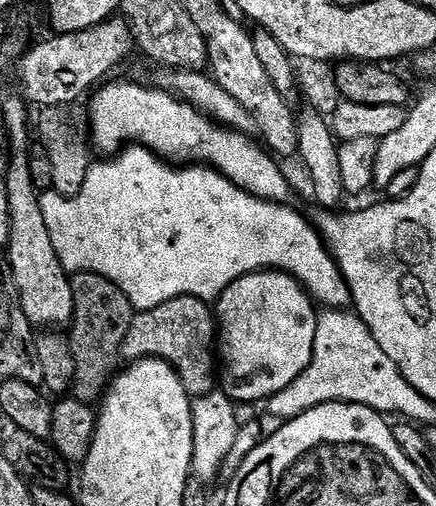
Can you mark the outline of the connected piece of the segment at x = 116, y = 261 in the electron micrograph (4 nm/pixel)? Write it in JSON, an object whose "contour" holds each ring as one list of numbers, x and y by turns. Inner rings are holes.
{"contour":[[132,144,107,160,93,161,90,172,86,176,86,184,82,184,82,192,78,192,72,198,55,192,44,192,40,194,40,203,42,204,42,217,46,219,46,228,50,231,50,241,54,243,54,252,58,252,58,260,62,264,62,268,68,271,69,275,97,274,98,276,106,276,114,284,118,284,118,288,122,288,122,292,130,300,133,311,136,312,153,310,158,308,158,304,166,304,166,300,174,300,175,298,215,300,220,297,220,293,227,286,234,284,234,280,238,280,244,274,253,274,256,270,271,269,284,270,290,276,297,278,321,307,344,308,352,300,352,293,342,276,340,266,333,260,332,253,324,245,320,231,309,219,307,222,298,211,291,210,291,205,267,202,265,198,252,197,251,194,247,194,245,190,235,186,229,178,222,176,210,166,169,164,160,155,147,150,145,146]]}

